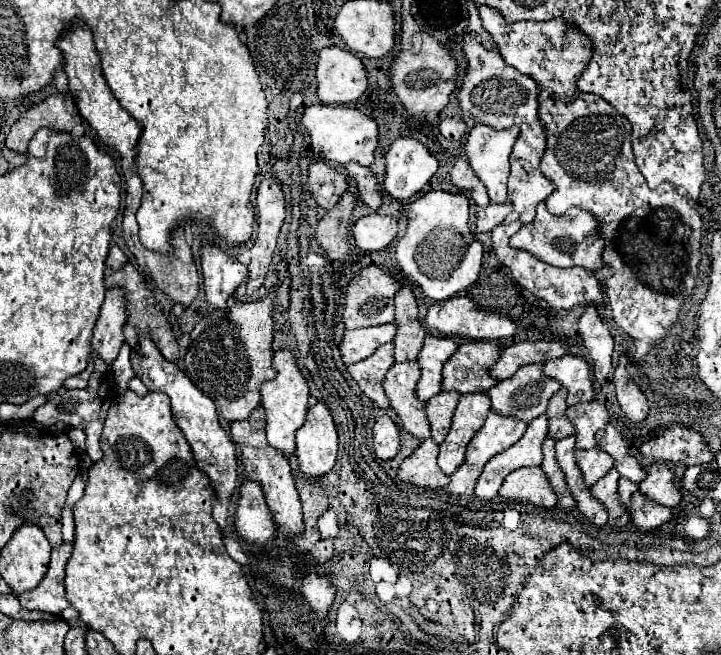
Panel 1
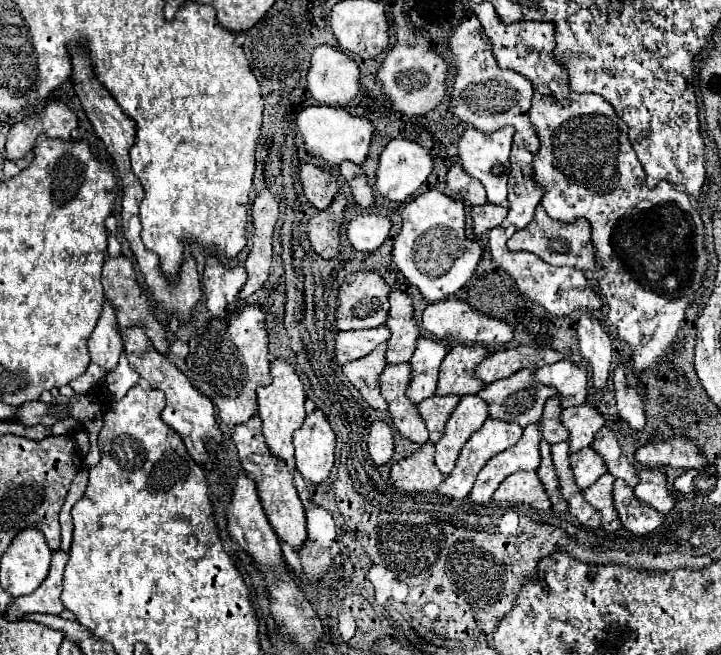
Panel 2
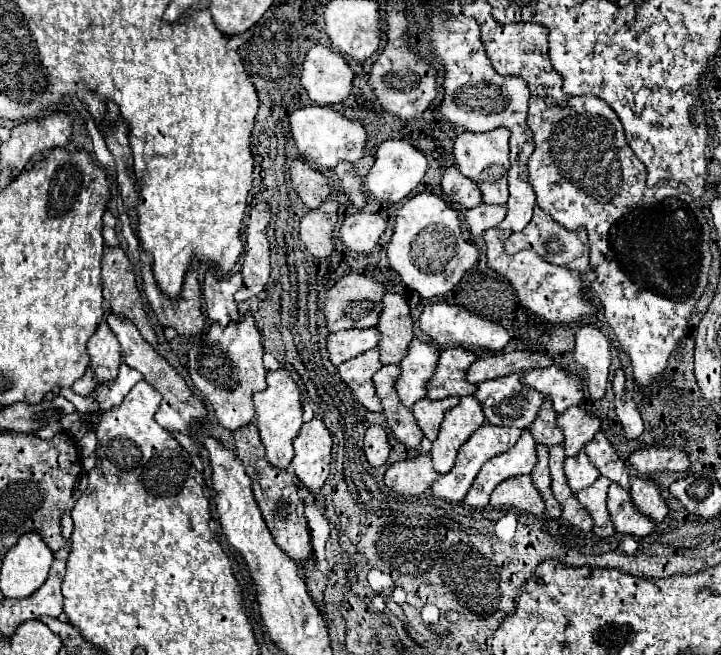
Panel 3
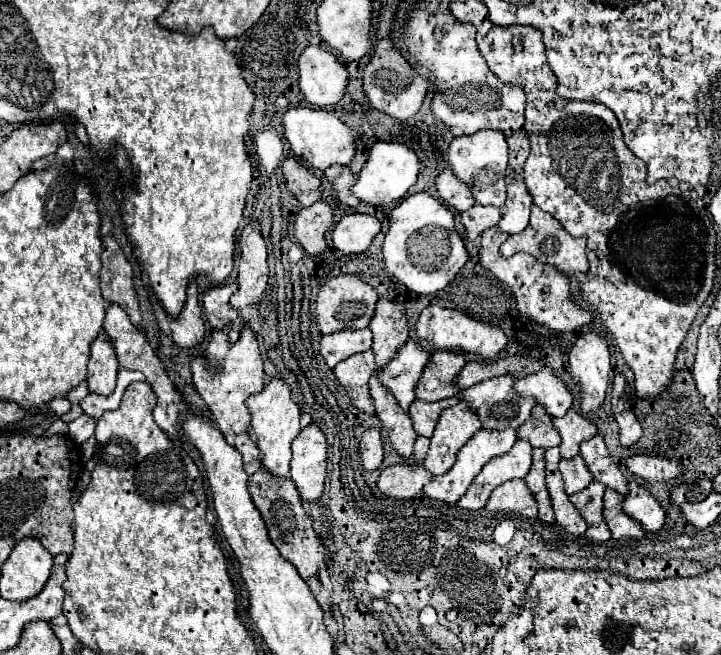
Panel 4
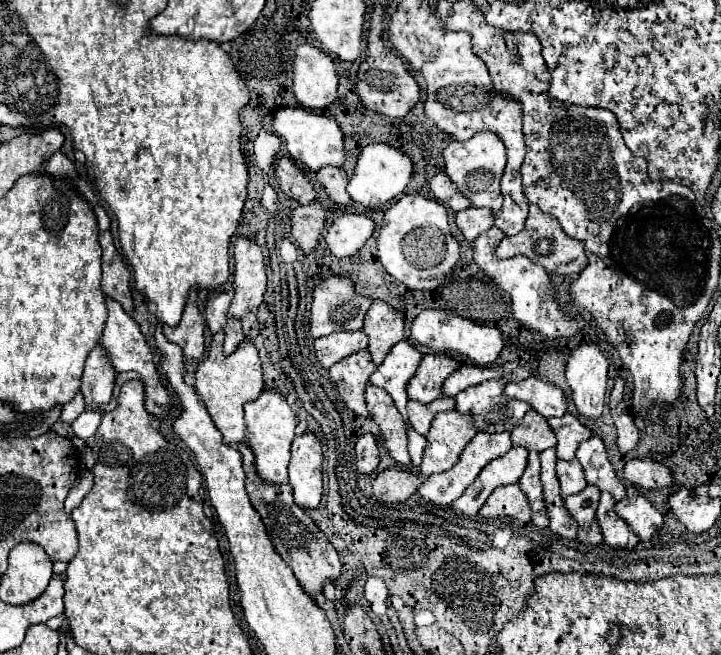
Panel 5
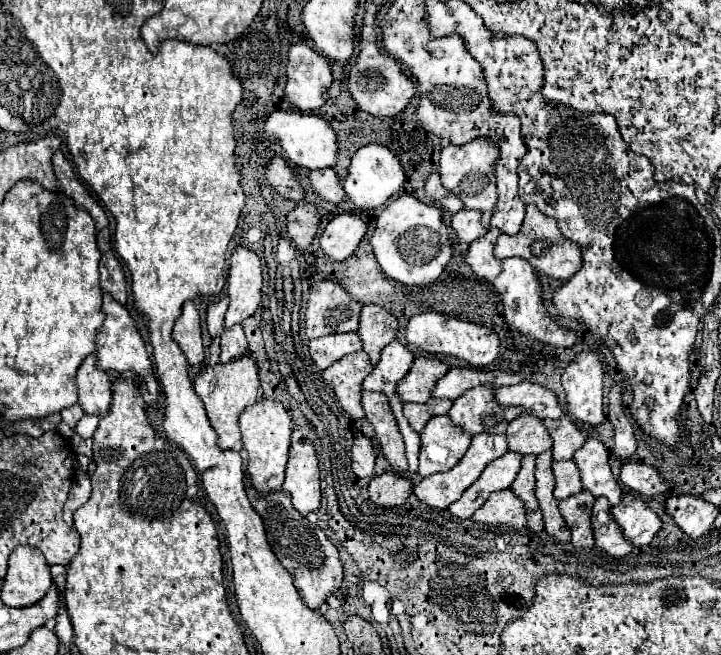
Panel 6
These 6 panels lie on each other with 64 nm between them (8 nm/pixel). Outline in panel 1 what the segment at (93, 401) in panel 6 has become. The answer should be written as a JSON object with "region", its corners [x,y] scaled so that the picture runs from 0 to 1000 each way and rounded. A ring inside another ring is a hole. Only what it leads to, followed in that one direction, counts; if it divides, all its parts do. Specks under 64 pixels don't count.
{"region":[[[158,440],[147,446],[144,464],[139,470],[139,485],[130,498],[130,513],[128,513],[128,534],[153,559],[172,522],[169,513],[169,498],[175,492],[175,479],[172,479],[172,449],[169,443]]]}

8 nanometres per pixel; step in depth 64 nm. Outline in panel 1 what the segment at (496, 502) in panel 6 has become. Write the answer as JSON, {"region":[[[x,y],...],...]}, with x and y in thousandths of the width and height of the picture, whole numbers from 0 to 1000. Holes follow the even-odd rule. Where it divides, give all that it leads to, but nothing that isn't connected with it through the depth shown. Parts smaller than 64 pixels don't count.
{"region":[[[718,715],[696,736],[691,757],[702,763],[732,763],[743,773],[766,776],[771,769],[768,751],[752,724],[752,715]]]}

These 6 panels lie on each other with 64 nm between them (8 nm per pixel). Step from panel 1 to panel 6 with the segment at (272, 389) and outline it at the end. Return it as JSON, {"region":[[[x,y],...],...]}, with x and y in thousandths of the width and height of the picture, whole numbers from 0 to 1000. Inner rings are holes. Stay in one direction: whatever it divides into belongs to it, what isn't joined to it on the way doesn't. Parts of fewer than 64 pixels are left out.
{"region":[[[366,608],[363,614],[355,614],[352,620],[341,623],[333,632],[330,650],[333,650],[333,663],[336,663],[336,684],[344,696],[341,730],[344,730],[347,742],[363,757],[372,757],[372,754],[388,748],[391,736],[394,736],[394,718],[397,718],[399,684],[402,684],[402,660],[405,660],[402,632],[394,626],[394,620],[388,614]]]}

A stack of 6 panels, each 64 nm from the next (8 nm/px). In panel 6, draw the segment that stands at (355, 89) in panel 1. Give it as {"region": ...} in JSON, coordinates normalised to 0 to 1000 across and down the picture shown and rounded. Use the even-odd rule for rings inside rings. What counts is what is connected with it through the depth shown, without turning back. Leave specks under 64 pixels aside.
{"region":[[[405,67],[399,76],[399,101],[397,101],[397,134],[394,153],[402,156],[408,168],[433,171],[444,165],[455,153],[455,131],[460,128],[460,110],[449,85],[436,79],[427,67]]]}

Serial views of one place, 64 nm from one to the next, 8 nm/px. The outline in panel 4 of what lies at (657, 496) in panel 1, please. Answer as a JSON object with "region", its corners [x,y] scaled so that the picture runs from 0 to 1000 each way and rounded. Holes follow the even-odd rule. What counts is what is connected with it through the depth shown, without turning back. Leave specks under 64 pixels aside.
{"region":[[[874,736],[871,742],[874,742],[874,751],[865,760],[863,779],[877,794],[888,797],[893,812],[910,812],[910,809],[915,809],[918,800],[921,800],[921,779],[915,776],[915,769],[885,736]]]}

